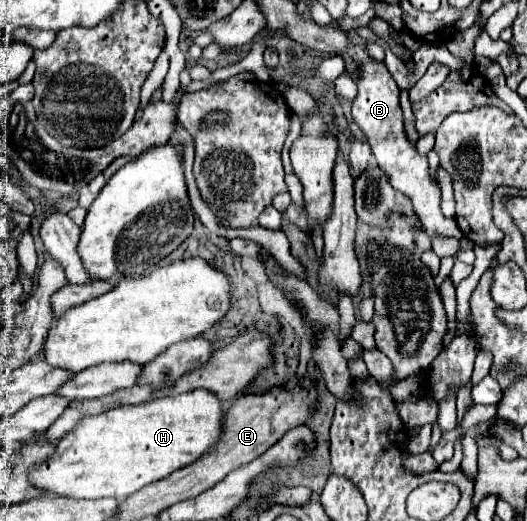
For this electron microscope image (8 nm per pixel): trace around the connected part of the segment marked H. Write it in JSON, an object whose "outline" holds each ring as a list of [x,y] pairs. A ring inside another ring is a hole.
{"outline":[[[194,390],[174,398],[156,398],[134,406],[118,406],[98,416],[82,418],[66,436],[56,442],[54,454],[48,460],[28,468],[28,480],[32,486],[46,494],[64,498],[116,498],[124,500],[138,492],[146,484],[166,478],[180,466],[194,462],[206,450],[210,450],[222,434],[222,402],[208,394],[208,390]]]}

